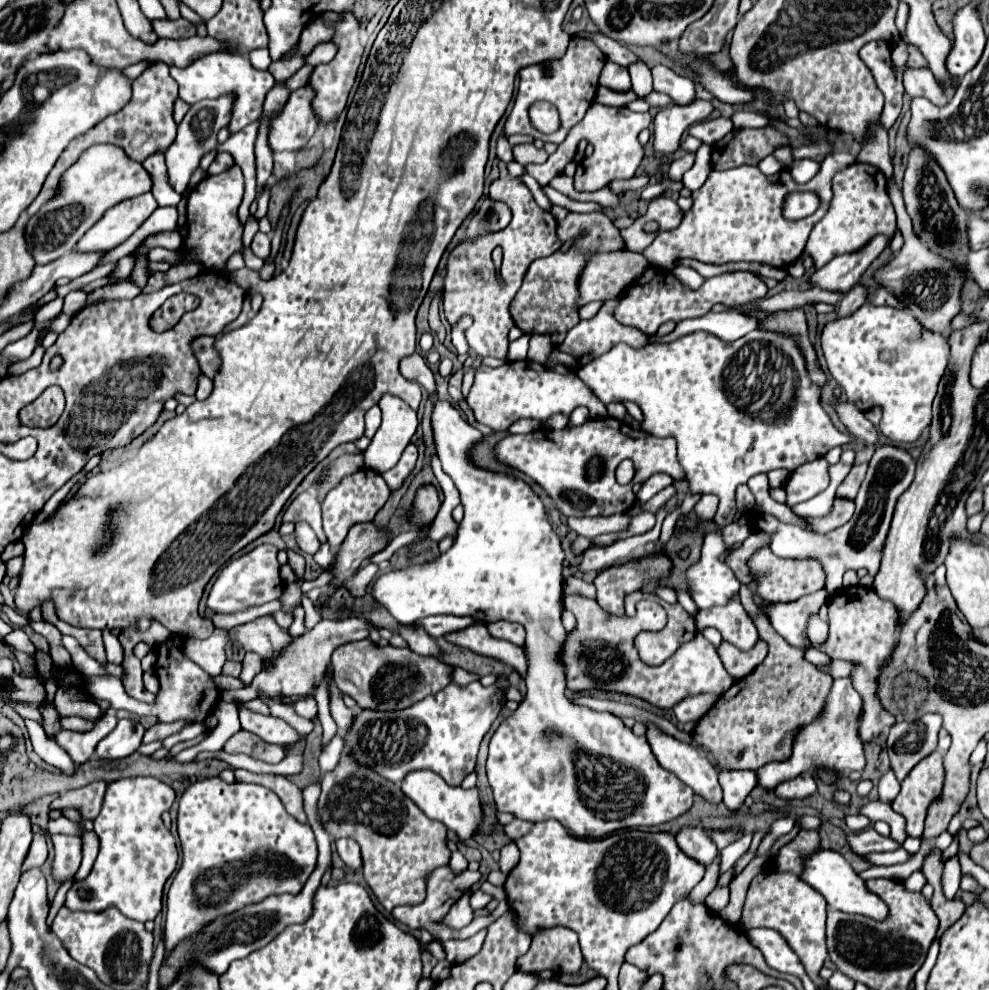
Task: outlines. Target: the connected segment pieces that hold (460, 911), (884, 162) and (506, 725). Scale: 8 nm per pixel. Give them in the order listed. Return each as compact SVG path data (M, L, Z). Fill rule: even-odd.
M470 894L462 896L462 898L450 908L450 912L446 914L444 924L446 924L450 930L459 930L472 922L472 908L470 908L470 904L468 904L468 898L470 898Z
M876 130L876 138L868 144L862 144L862 152L858 154L858 162L872 164L880 168L888 178L892 176L892 162L888 156L888 134L886 130Z
M436 402L434 404L434 414L432 414L432 428L434 428L434 446L436 446L436 452L440 456L440 462L442 462L442 468L444 472L454 480L456 488L460 490L460 498L462 498L462 506L464 506L464 518L460 522L460 528L458 528L458 534L454 538L454 546L440 554L436 560L428 562L428 564L422 564L422 566L412 566L412 568L406 568L406 570L392 570L388 574L382 574L376 584L374 584L374 598L402 624L412 624L424 616L430 616L430 614L456 614L456 616L472 616L476 618L478 622L496 622L496 620L510 620L510 622L520 622L524 628L526 628L526 652L528 652L528 676L526 676L526 686L528 686L528 694L526 698L520 702L520 706L514 710L512 716L508 716L500 726L498 730L494 732L492 740L490 740L490 752L488 752L488 762L486 762L486 770L488 770L488 782L494 790L494 800L496 800L496 806L500 812L512 812L516 818L520 820L532 820L532 822L542 822L542 820L560 820L560 824L564 824L564 828L578 836L578 838L600 838L600 836L608 836L610 832L614 830L620 830L620 828L640 828L640 826L656 826L656 824L662 824L662 822L668 822L668 820L674 820L678 818L680 814L684 814L690 806L692 806L692 788L686 786L680 778L676 778L672 772L664 770L656 756L652 754L650 750L650 744L646 742L644 736L636 736L632 732L632 728L628 728L622 718L610 714L610 712L596 712L592 708L586 708L586 706L578 706L574 702L570 702L566 696L564 696L564 672L560 672L560 664L558 664L558 654L560 654L560 644L564 644L564 626L562 626L562 620L560 620L560 614L562 614L562 606L560 606L560 598L562 598L562 560L564 560L564 550L562 550L562 542L560 542L560 536L554 532L548 516L546 516L546 508L540 500L540 496L520 478L516 478L514 474L508 474L508 472L492 472L492 470L486 470L482 466L476 466L476 462L472 460L472 450L474 446L484 438L480 430L472 428L468 424L468 420L464 420L464 416L448 402ZM588 758L608 758L606 762L608 764L614 764L614 766L608 766L606 770L606 776L584 776L584 764L578 764L580 760L588 760Z

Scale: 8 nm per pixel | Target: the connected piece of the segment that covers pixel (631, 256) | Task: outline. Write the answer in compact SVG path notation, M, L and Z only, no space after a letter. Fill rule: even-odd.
M628 250L592 256L580 278L580 306L590 300L610 300L628 288L650 265L643 254Z

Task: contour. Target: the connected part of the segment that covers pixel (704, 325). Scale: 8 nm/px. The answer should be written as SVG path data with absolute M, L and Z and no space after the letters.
M708 312L706 316L678 322L674 332L670 332L668 336L662 336L662 338L652 336L650 342L672 342L694 330L706 330L706 332L712 332L714 336L720 336L726 342L732 342L732 340L742 338L744 334L748 334L750 330L754 330L758 326L760 326L760 320L756 316L738 314L738 312L720 312L720 314Z

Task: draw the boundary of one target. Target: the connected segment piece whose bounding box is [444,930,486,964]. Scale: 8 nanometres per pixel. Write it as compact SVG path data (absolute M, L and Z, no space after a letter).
M486 930L478 932L472 938L466 938L466 940L448 940L448 942L444 942L444 950L446 950L448 962L456 964L460 960L466 960L468 956L474 956L480 950L484 938L486 938Z

